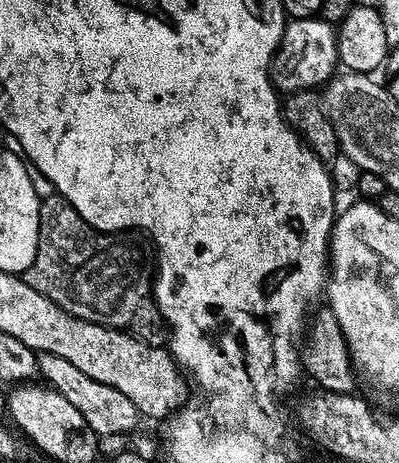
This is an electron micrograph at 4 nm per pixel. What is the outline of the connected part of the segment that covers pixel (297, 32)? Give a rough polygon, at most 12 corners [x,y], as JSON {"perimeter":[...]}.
{"perimeter":[[288,19],[271,78],[280,93],[318,89],[338,68],[338,31]]}

